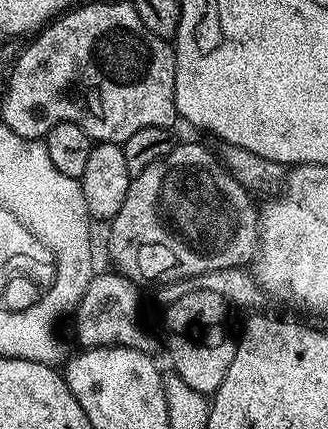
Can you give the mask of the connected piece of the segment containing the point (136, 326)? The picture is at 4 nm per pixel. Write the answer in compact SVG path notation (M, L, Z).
M116 271L98 272L87 283L83 299L79 299L72 314L73 333L77 336L78 346L98 349L100 345L122 345L128 349L138 349L152 354L157 341L145 330L145 321L141 318L141 293L136 284Z

